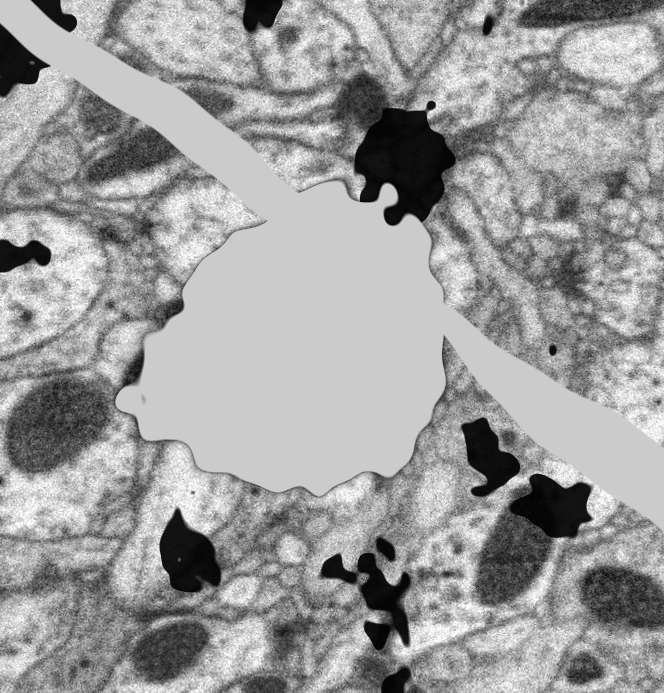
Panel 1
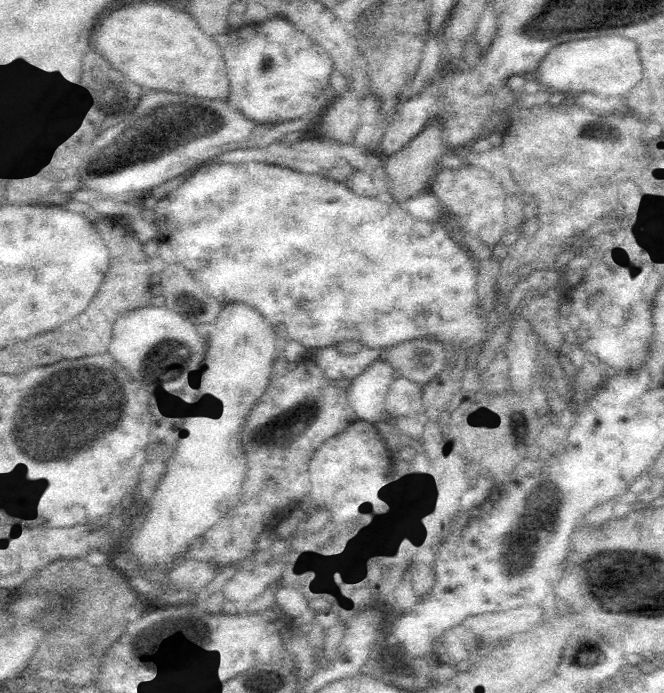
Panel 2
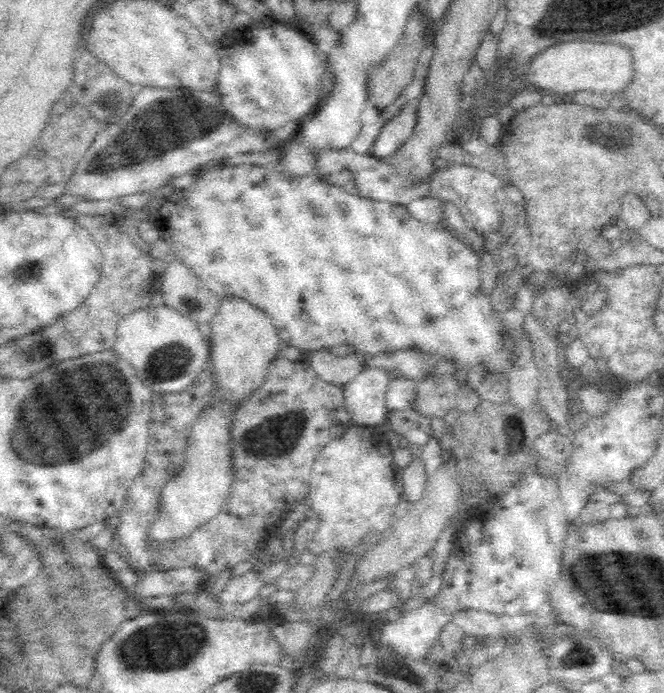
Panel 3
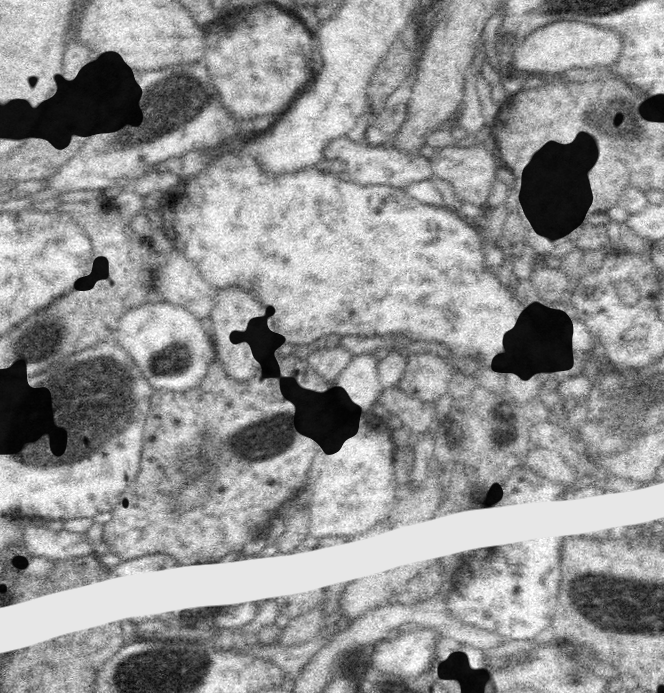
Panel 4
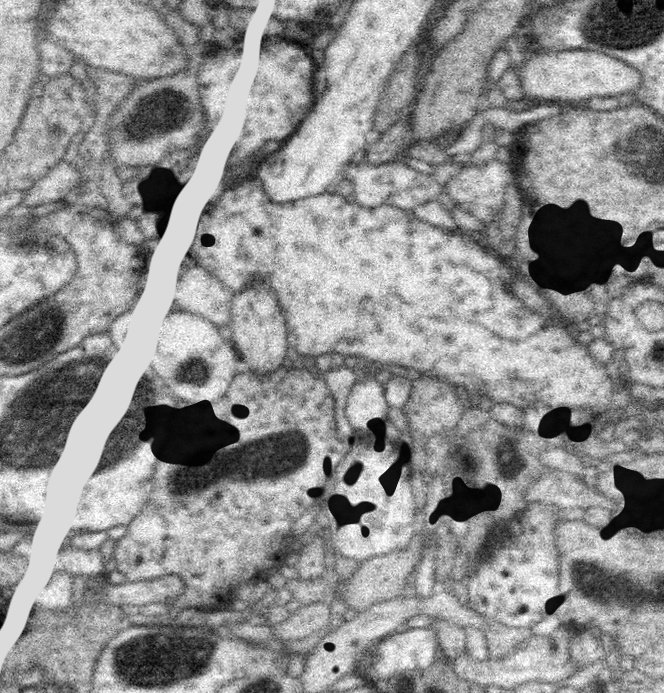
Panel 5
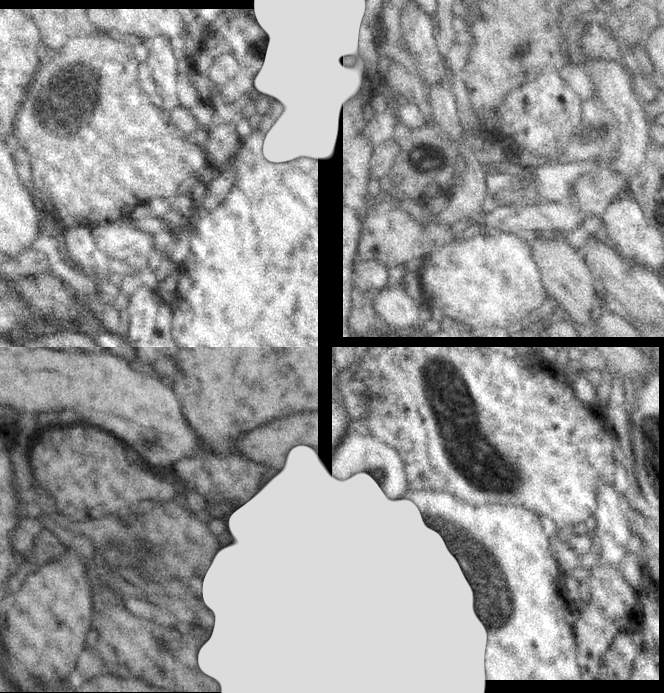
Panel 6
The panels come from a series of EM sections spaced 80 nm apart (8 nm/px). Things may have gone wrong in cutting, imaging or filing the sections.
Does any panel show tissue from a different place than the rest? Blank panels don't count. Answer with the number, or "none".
none

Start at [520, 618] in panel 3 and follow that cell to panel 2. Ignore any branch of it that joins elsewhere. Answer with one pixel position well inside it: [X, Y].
[508, 623]

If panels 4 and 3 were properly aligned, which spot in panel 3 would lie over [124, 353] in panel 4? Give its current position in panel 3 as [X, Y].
[125, 356]

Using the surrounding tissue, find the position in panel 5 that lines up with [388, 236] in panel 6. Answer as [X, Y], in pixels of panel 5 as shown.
[429, 413]

